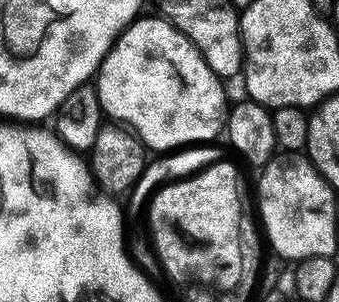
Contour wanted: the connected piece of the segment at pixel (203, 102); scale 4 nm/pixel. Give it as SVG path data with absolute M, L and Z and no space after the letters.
M141 16L121 33L104 57L94 78L100 106L113 122L123 123L149 150L176 151L181 147L215 142L226 125L230 101L224 98L225 82L202 59L198 47L171 20Z

